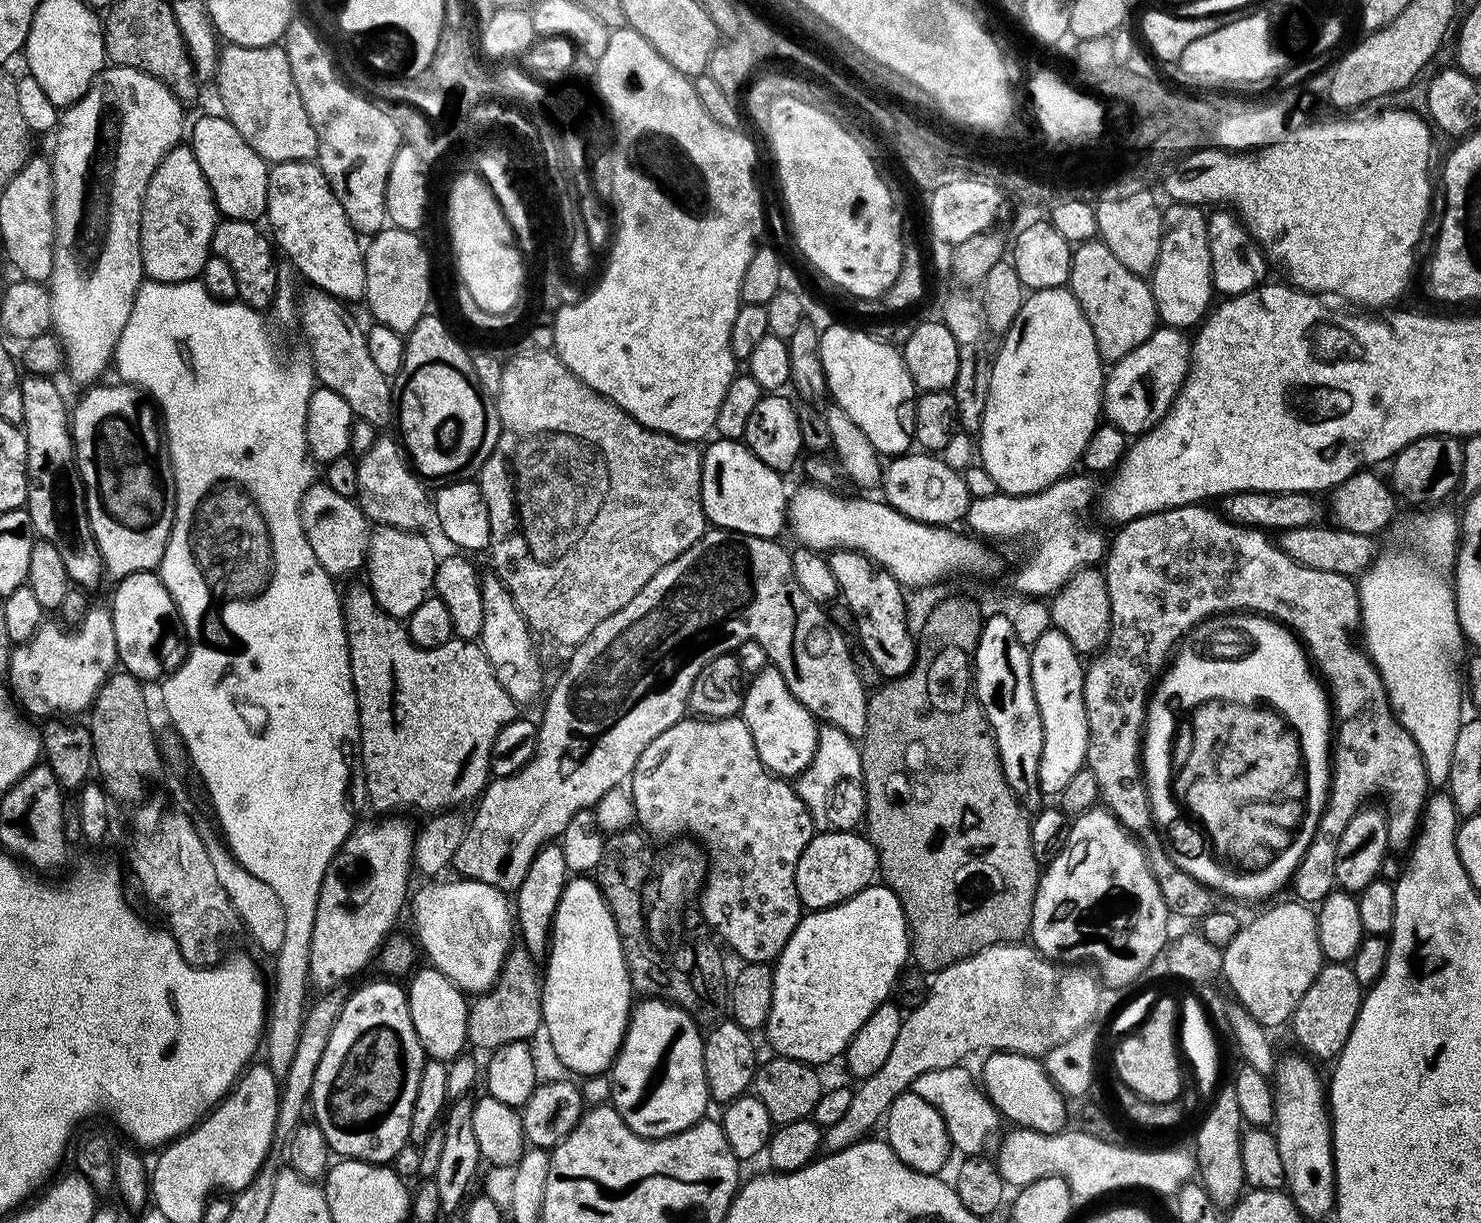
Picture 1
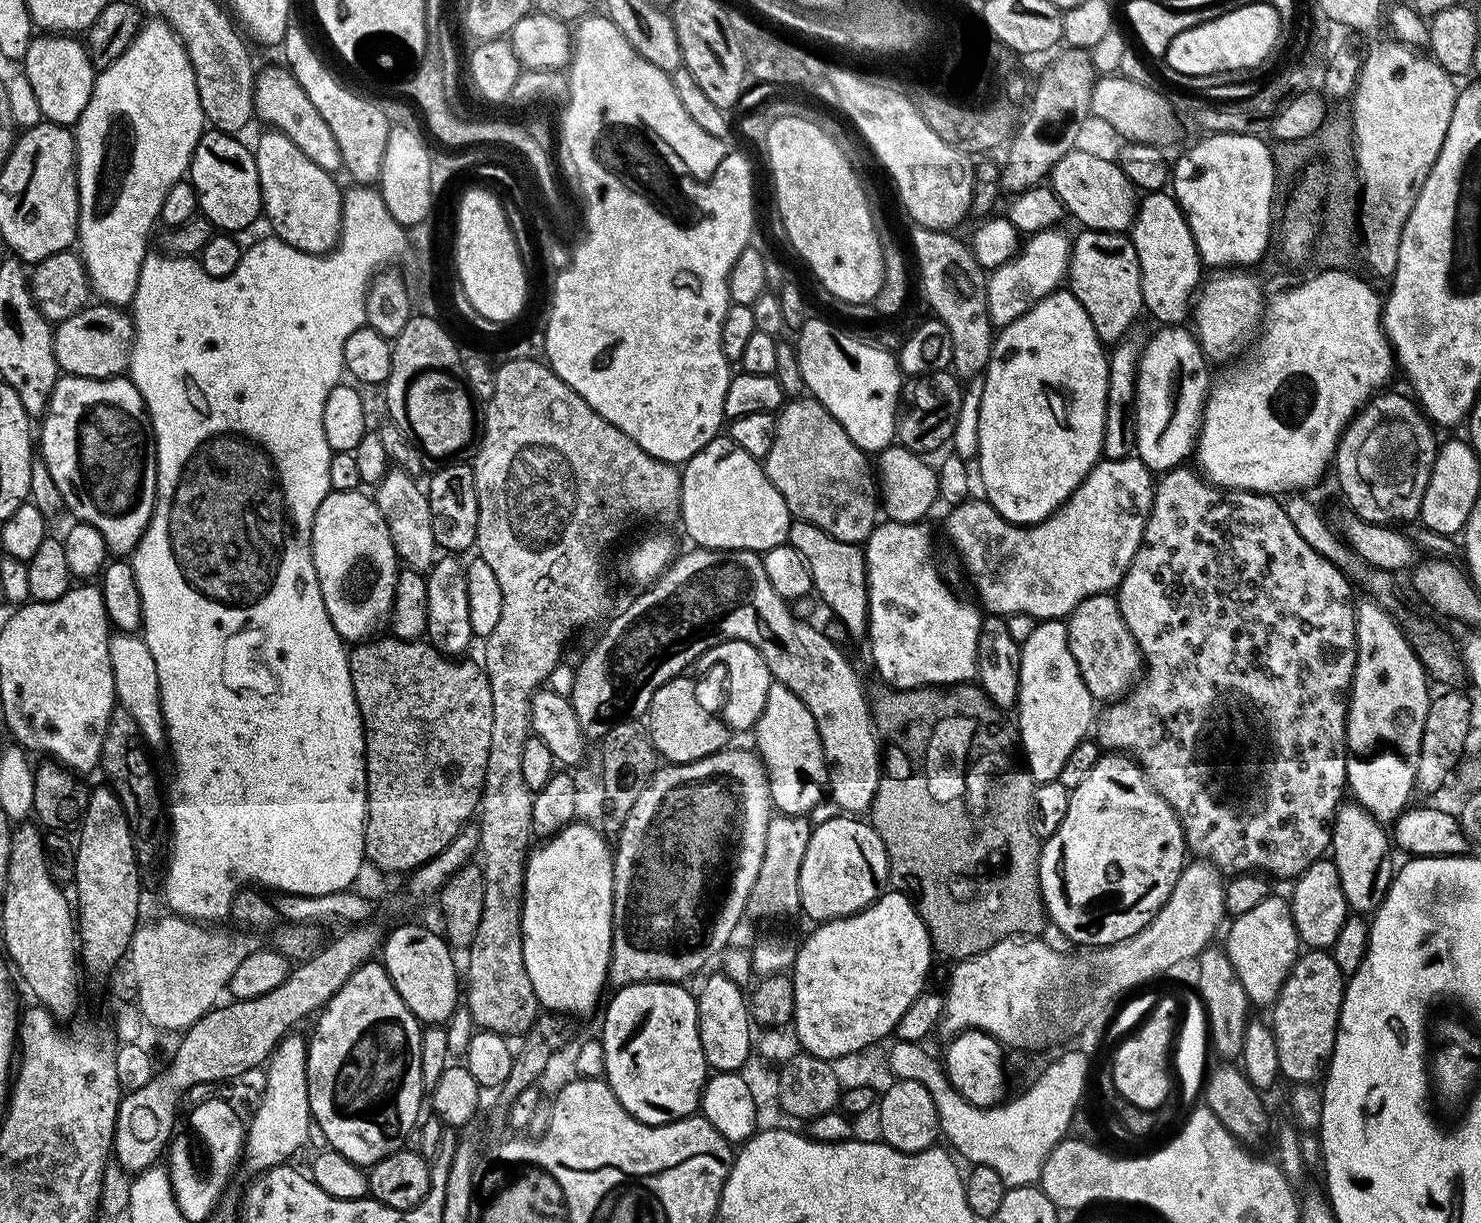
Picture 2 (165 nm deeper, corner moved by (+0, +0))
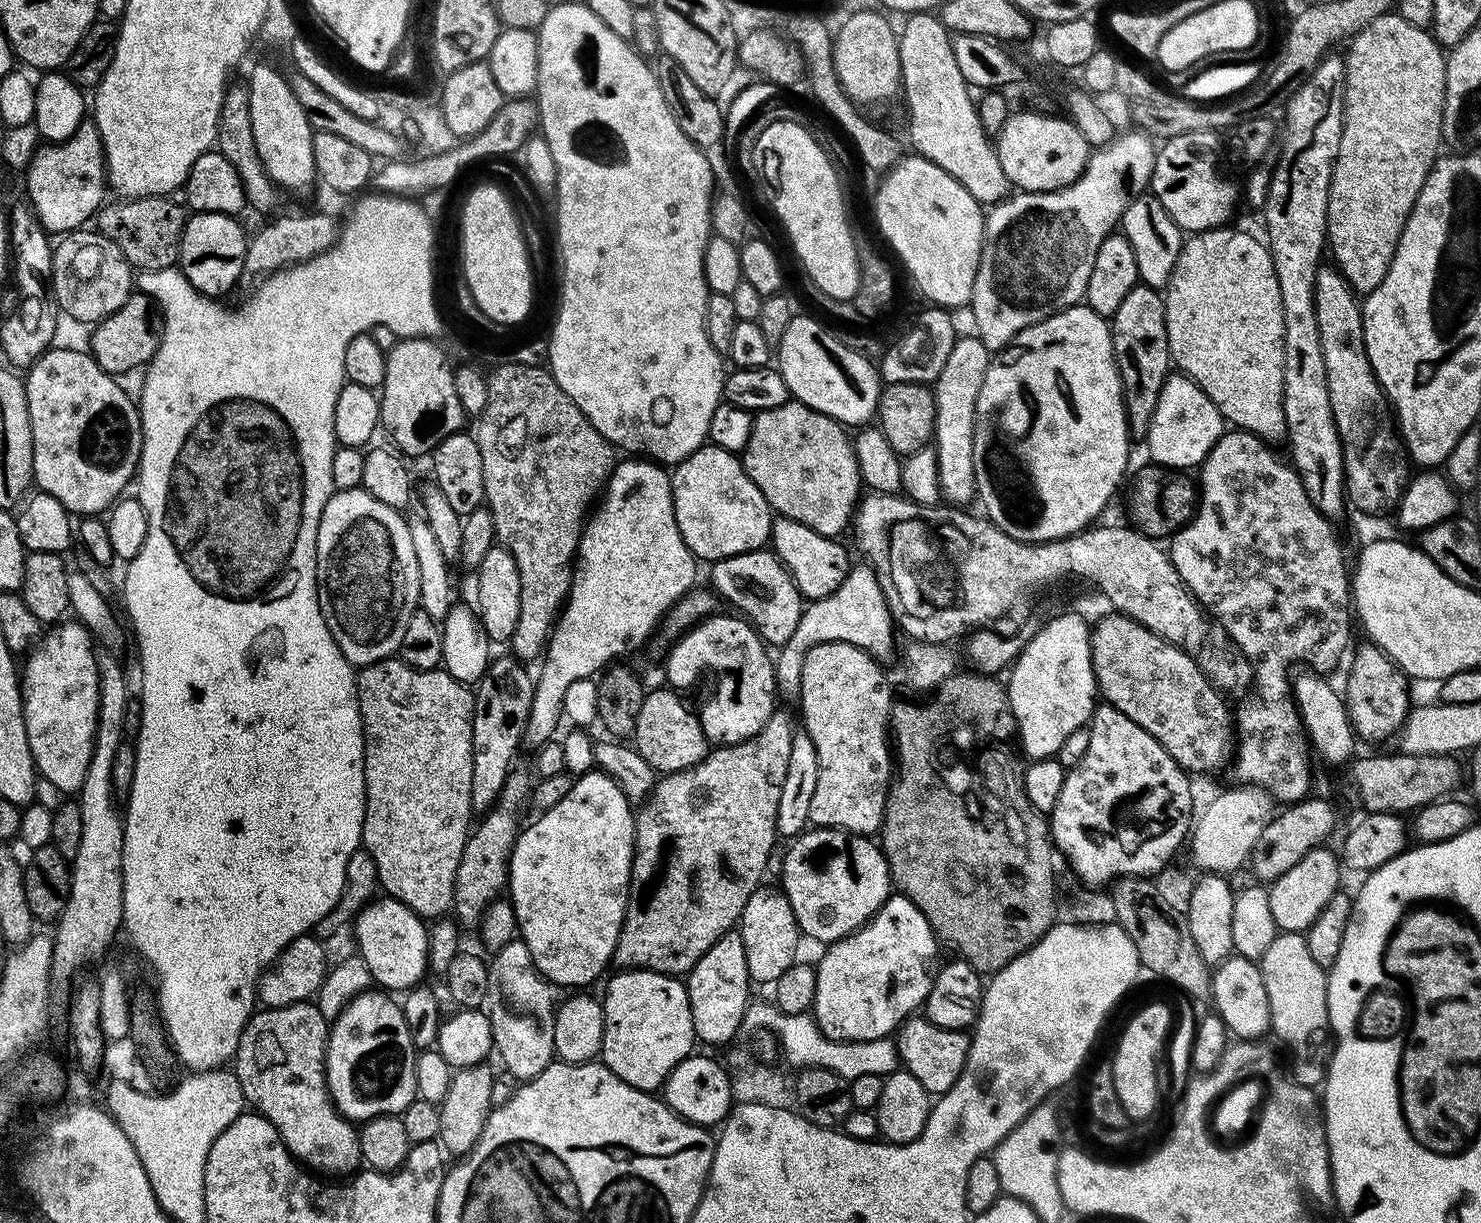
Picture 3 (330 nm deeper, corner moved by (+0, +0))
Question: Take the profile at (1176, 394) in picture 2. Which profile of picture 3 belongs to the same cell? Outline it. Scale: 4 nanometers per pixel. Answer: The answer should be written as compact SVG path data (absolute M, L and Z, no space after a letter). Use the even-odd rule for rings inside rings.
M1169 375L1162 386L1162 394L1158 394L1158 406L1146 437L1148 452L1152 455L1149 457L1164 468L1195 469L1204 463L1225 431L1224 417L1204 391L1189 376Z

